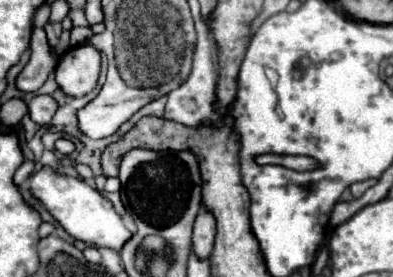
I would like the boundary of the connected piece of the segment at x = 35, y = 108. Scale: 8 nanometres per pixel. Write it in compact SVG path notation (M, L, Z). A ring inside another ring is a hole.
M34 96L28 102L28 116L36 122L36 124L48 124L56 112L58 104L52 96Z

